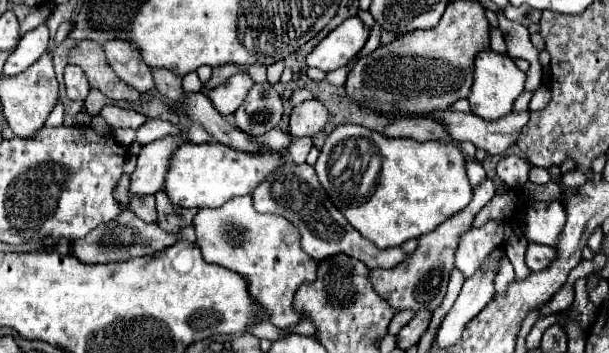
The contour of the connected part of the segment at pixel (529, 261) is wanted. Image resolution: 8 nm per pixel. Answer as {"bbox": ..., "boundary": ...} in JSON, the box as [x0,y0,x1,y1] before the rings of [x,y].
{"bbox":[524,243,556,271],"boundary":[[[528,243],[524,261],[530,271],[542,271],[544,267],[548,267],[548,263],[552,263],[554,255],[556,251],[552,247],[540,247],[540,243]]]}

